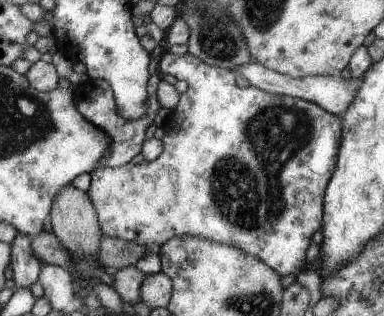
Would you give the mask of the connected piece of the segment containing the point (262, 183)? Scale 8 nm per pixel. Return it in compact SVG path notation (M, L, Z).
M167 49L157 57L159 70L162 74L172 74L176 79L183 79L187 83L185 92L179 95L179 102L175 105L163 125L164 135L160 140L163 150L157 158L152 161L141 161L137 165L130 162L117 167L94 168L90 174L90 182L87 196L95 208L99 228L103 235L126 240L127 242L137 242L141 246L153 247L163 244L173 236L197 236L203 240L211 240L217 244L229 244L237 246L239 250L259 258L265 262L271 270L277 272L279 276L286 274L297 275L307 264L305 260L305 250L311 241L311 235L321 228L322 202L327 181L331 178L331 173L337 162L339 143L341 140L341 120L337 115L323 110L316 104L303 99L296 99L292 96L269 94L248 85L245 88L238 88L234 82L235 74L221 67L211 67L197 60L189 53L175 55Z

